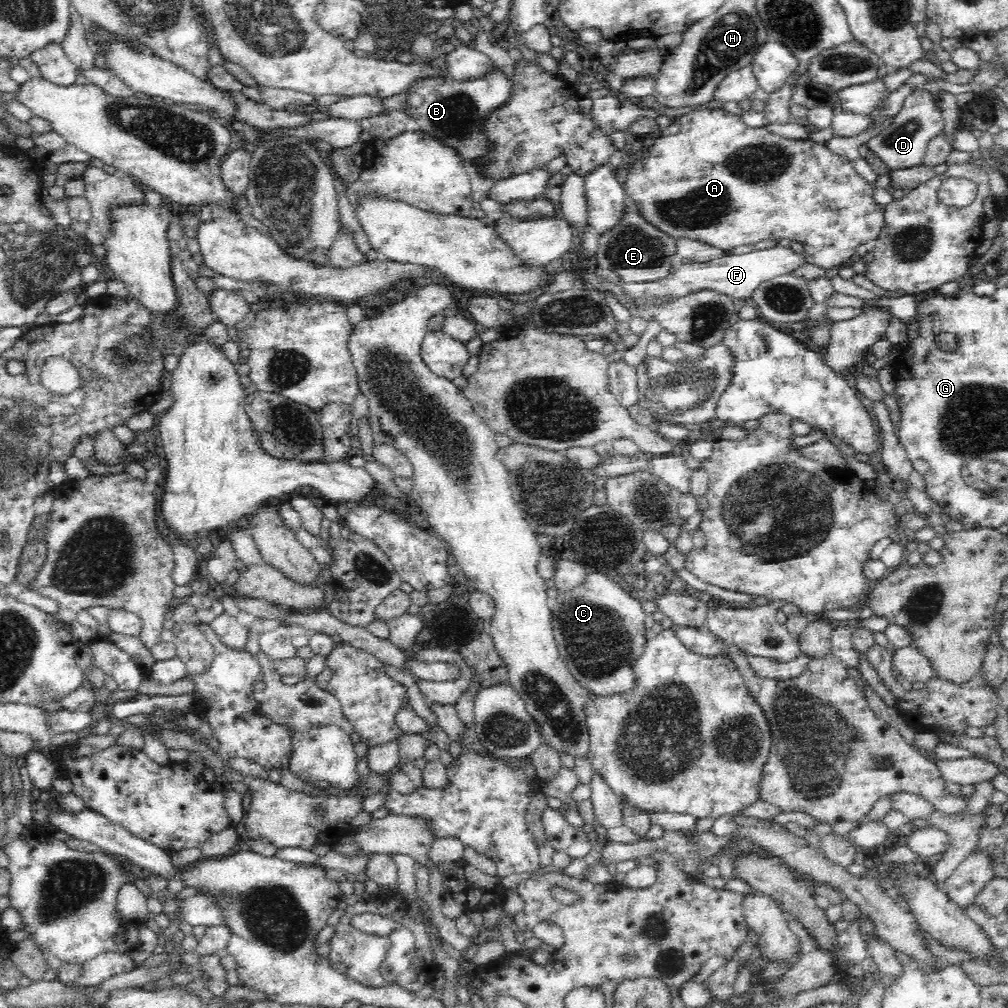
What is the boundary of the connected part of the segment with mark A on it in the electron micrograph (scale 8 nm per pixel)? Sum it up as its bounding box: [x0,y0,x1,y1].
[623,106,885,274]

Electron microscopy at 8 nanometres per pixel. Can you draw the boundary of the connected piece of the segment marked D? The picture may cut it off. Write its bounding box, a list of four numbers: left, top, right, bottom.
[866,88,944,171]

